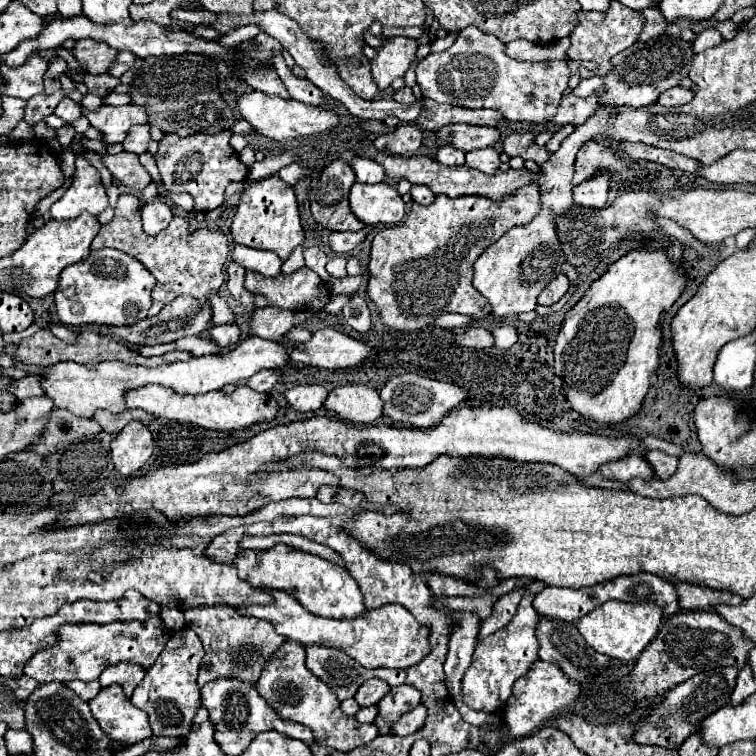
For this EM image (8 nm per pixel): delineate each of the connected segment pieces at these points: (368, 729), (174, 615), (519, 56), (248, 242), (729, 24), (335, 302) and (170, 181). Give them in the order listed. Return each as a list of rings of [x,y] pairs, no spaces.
[[[286,640],[284,646],[280,646],[280,650],[276,650],[276,654],[270,658],[268,666],[264,668],[264,674],[256,682],[260,696],[266,698],[266,702],[282,718],[308,726],[314,732],[316,744],[320,746],[328,746],[342,752],[342,750],[354,750],[358,746],[364,746],[366,742],[372,742],[378,736],[376,726],[358,724],[356,718],[346,716],[340,708],[340,700],[336,698],[336,694],[306,668],[304,656],[306,656],[304,646],[300,646],[298,642]]]
[[[162,608],[160,616],[162,616],[164,624],[166,624],[168,628],[172,628],[172,630],[182,630],[182,628],[184,628],[184,624],[186,624],[186,622],[184,622],[184,616],[182,616],[182,612],[180,612],[180,610]]]
[[[562,38],[554,46],[542,46],[542,44],[532,44],[528,40],[514,40],[508,44],[508,54],[510,58],[516,60],[552,60],[552,58],[566,58],[566,48],[568,38]]]
[[[270,176],[250,184],[240,196],[240,204],[232,222],[232,238],[236,244],[258,250],[272,250],[280,256],[280,260],[286,260],[288,254],[304,242],[304,230],[300,224],[294,190],[278,176]]]
[[[726,20],[726,22],[720,22],[720,24],[716,26],[716,30],[722,34],[724,40],[732,40],[732,38],[736,36],[736,32],[738,32],[738,26],[736,26],[732,20]]]
[[[353,293],[349,296],[346,295],[332,295],[330,298],[329,303],[326,305],[324,308],[325,311],[332,313],[332,314],[337,314],[342,311],[342,308],[348,303],[348,300],[352,298],[352,296],[355,296],[357,293]]]
[[[228,130],[220,134],[192,134],[186,138],[164,134],[158,142],[160,148],[154,154],[164,188],[172,192],[188,192],[194,198],[198,212],[208,212],[222,206],[226,186],[230,182],[246,180],[248,176],[248,168],[240,162],[238,154],[228,144],[230,136],[232,134]]]

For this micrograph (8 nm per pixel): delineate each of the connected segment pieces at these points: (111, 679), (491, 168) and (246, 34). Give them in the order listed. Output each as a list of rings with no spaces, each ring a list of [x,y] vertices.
[[[120,662],[120,664],[114,664],[114,666],[108,666],[102,674],[100,674],[100,684],[102,686],[110,686],[110,684],[120,684],[124,688],[124,694],[130,698],[134,688],[138,686],[138,682],[144,678],[146,670],[140,666],[140,664],[126,664],[126,662]]]
[[[480,148],[480,150],[470,150],[466,152],[466,164],[468,168],[476,168],[484,174],[494,174],[500,168],[500,154],[496,148]]]
[[[248,25],[230,31],[222,38],[220,38],[220,40],[216,40],[216,42],[222,46],[236,46],[255,37],[259,32],[260,30],[257,26]]]

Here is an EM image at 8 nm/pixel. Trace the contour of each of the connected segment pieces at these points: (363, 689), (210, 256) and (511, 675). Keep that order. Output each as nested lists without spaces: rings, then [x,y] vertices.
[[[370,678],[368,682],[364,682],[364,684],[358,688],[354,700],[356,700],[360,706],[374,706],[374,704],[378,704],[378,702],[388,694],[388,690],[390,690],[390,686],[388,686],[384,680],[380,680],[380,678]]]
[[[120,194],[114,210],[114,220],[100,228],[100,234],[92,242],[92,250],[116,248],[142,262],[158,280],[156,288],[152,290],[153,302],[166,305],[182,295],[192,296],[199,302],[208,302],[208,294],[218,292],[224,282],[222,268],[228,262],[228,240],[222,232],[210,228],[190,232],[188,220],[174,218],[170,226],[158,236],[146,236],[140,222],[140,202],[132,194]]]
[[[526,594],[518,606],[518,612],[502,630],[490,634],[484,640],[478,640],[472,666],[464,674],[464,682],[462,682],[464,702],[470,708],[482,710],[482,712],[502,710],[506,700],[512,694],[514,682],[530,670],[532,662],[538,660],[538,640],[534,636],[538,616],[536,616],[536,610],[532,608],[532,600],[534,596]]]

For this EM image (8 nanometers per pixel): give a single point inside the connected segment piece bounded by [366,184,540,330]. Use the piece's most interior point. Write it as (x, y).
(422, 268)

